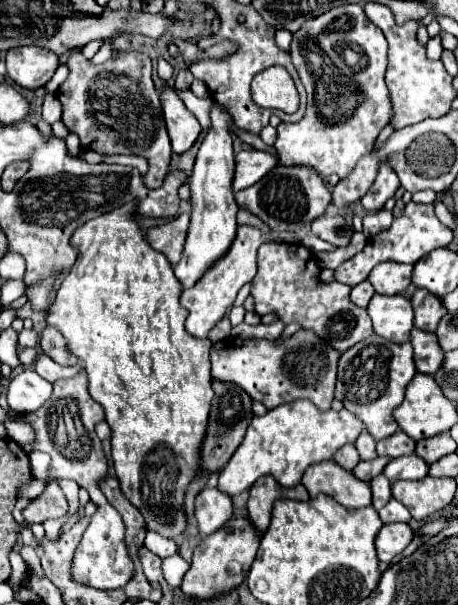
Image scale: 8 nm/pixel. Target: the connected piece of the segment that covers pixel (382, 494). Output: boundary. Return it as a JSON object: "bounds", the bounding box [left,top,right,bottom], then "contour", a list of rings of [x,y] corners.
{"bounds":[371,474,391,510],"contour":[[[379,474],[375,480],[371,480],[371,490],[373,490],[373,506],[381,510],[389,500],[391,500],[391,482]]]}

